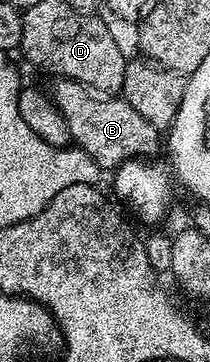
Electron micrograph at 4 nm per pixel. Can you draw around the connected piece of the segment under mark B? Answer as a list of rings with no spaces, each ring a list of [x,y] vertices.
[[[55,78],[53,84],[55,87],[50,87],[49,93],[61,116],[65,116],[65,122],[69,124],[71,142],[78,149],[84,150],[104,171],[114,171],[126,162],[150,159],[150,154],[158,152],[161,132],[156,126],[149,124],[149,120],[145,120],[141,112],[136,112],[122,96],[96,96],[90,86],[68,78]]]

